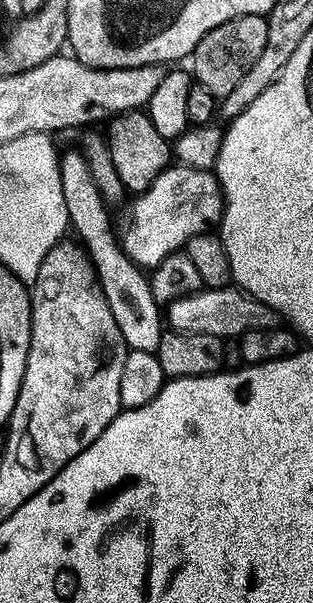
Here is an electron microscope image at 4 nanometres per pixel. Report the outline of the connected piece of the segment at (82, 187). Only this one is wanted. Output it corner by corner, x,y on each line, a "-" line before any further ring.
62,151
59,163
63,202
67,206
69,223
72,231
75,230
81,235
80,241
93,261
101,292
104,293
107,304
111,306
111,314
115,317
115,326
119,326
119,334
123,334
125,345
132,351
156,353
163,335
162,305
155,302
155,294
151,290
146,273
125,255
118,239
116,242
113,238
109,214
105,210
107,202
102,199
101,192
95,186
95,180
91,178
84,151

